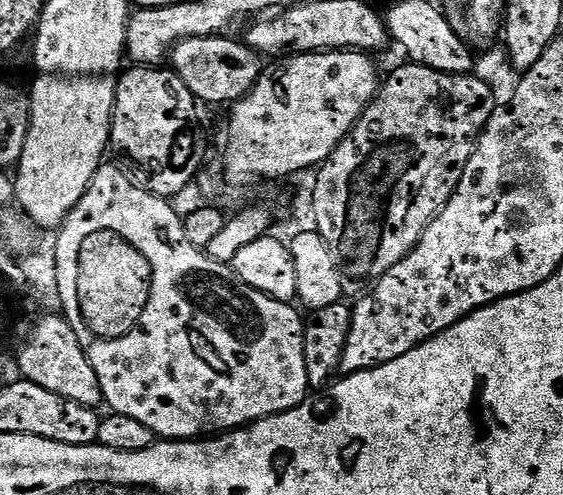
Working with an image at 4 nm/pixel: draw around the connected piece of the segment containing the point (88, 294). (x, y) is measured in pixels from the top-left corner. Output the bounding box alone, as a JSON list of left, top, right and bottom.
[75,226,147,340]

